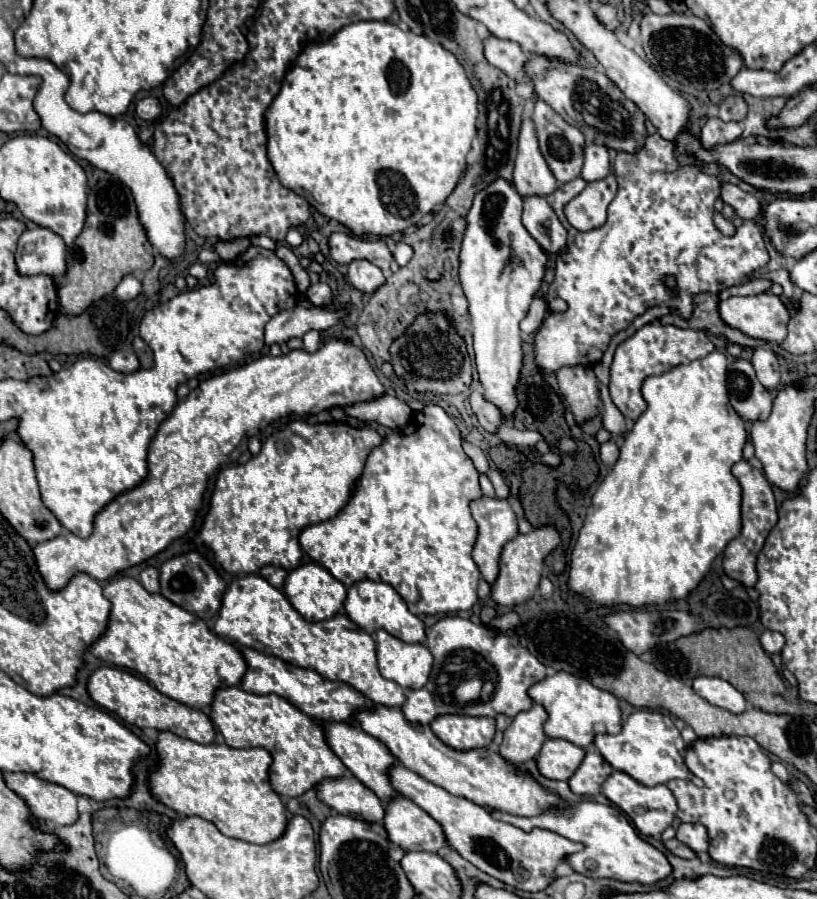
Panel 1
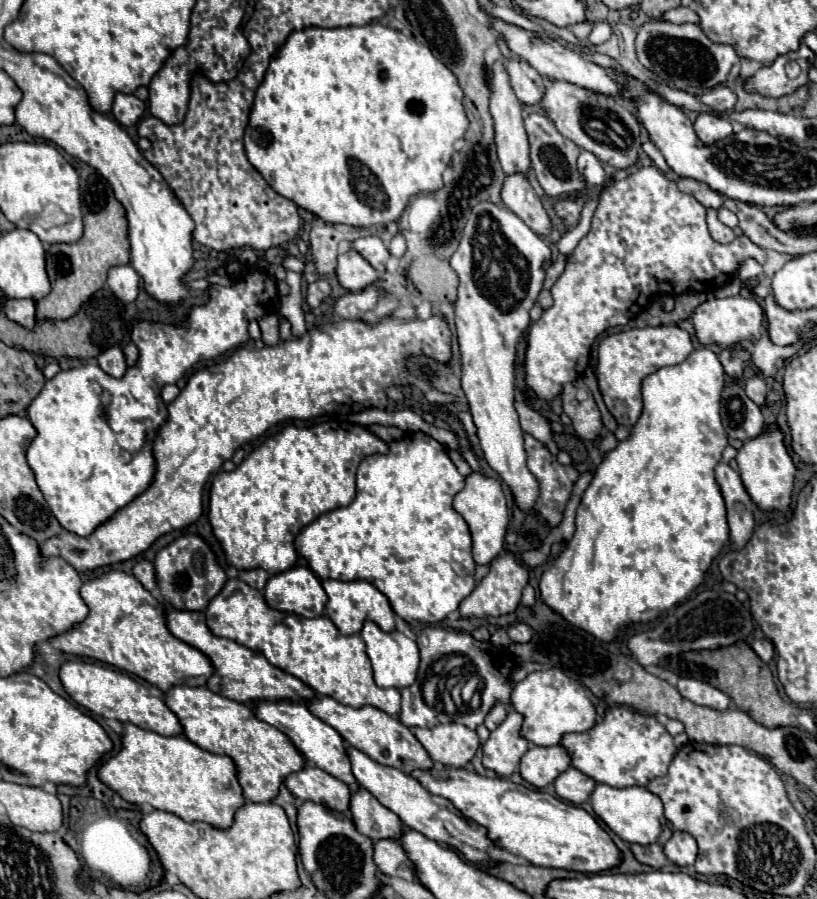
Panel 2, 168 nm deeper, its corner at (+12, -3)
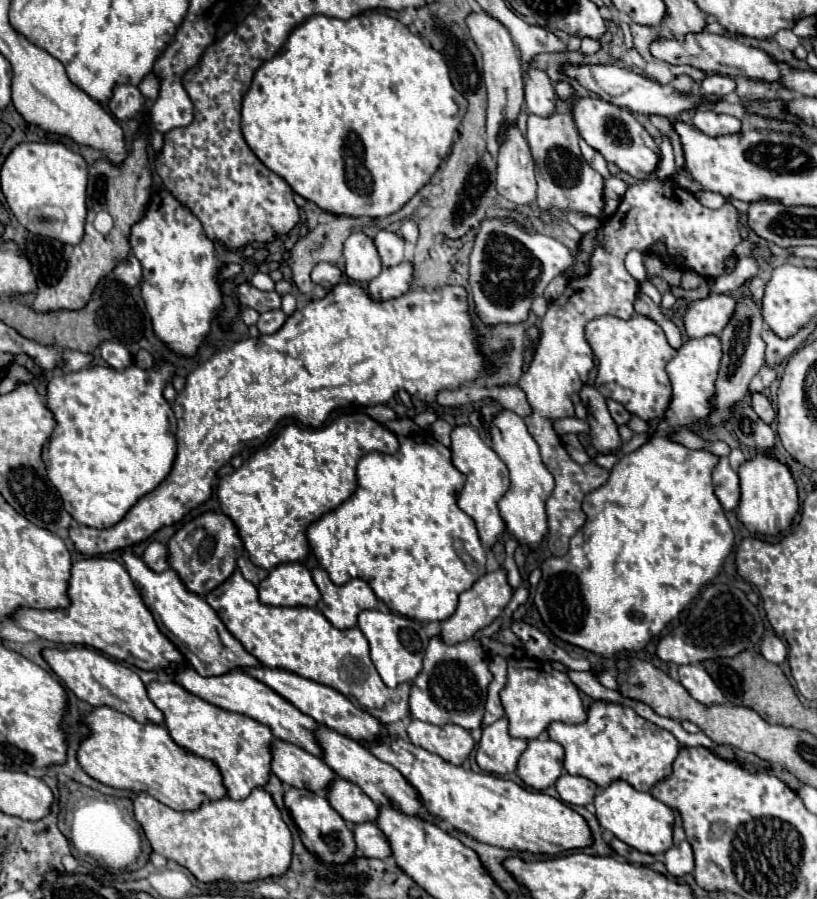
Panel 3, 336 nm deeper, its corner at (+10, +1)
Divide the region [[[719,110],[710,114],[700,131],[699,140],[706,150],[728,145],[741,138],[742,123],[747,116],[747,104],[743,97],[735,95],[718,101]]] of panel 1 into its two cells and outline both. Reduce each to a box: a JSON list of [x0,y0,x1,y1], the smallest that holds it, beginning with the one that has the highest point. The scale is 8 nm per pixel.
[[715,95,747,123],[699,114,742,150]]

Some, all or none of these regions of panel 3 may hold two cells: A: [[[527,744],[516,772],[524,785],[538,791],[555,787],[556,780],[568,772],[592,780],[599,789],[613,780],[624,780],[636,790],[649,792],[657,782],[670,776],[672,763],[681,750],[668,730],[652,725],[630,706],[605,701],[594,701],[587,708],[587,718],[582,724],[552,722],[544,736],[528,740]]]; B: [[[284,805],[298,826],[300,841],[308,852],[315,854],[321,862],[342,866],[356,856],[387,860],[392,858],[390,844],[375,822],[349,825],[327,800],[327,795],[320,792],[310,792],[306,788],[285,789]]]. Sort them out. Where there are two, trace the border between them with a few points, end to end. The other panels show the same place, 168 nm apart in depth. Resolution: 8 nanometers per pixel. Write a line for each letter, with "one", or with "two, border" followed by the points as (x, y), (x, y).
A: two, border (544, 736), (546, 735), (553, 739), (563, 748), (563, 768), (565, 771)
B: two, border (352, 826), (354, 841), (357, 855)

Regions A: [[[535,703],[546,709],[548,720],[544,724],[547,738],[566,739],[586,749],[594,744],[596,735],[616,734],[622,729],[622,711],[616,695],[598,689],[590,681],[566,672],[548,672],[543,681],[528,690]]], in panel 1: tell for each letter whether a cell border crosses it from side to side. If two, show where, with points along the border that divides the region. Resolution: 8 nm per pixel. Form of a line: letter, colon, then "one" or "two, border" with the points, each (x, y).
A: one

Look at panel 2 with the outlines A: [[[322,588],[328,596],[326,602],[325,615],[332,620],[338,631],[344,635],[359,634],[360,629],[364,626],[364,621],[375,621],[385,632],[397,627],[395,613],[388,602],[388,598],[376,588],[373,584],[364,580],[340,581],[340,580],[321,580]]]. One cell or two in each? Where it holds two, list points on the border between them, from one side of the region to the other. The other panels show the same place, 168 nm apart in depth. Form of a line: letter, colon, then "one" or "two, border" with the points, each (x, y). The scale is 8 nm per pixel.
A: one

